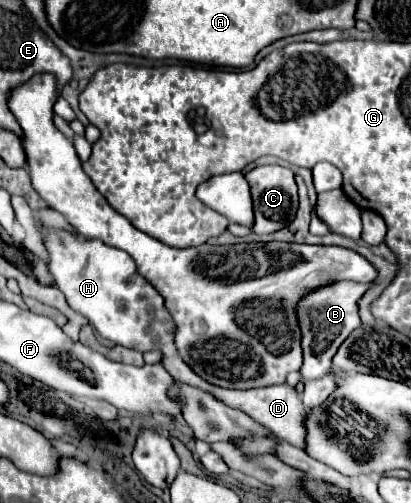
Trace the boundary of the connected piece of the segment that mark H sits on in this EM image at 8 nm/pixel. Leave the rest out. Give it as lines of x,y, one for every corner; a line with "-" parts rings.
49,232
45,238
45,248
49,250
49,256
51,256
49,272
57,288
65,294
69,306
75,312
83,314
103,338
107,338
113,344
137,350
141,354
151,350
161,350
163,346
161,340
169,340
169,342
175,340
177,324
165,306
165,298
153,288
149,280
145,280
137,272
137,264
133,262
133,258
129,258
129,254
101,244
101,240
85,240
69,232

